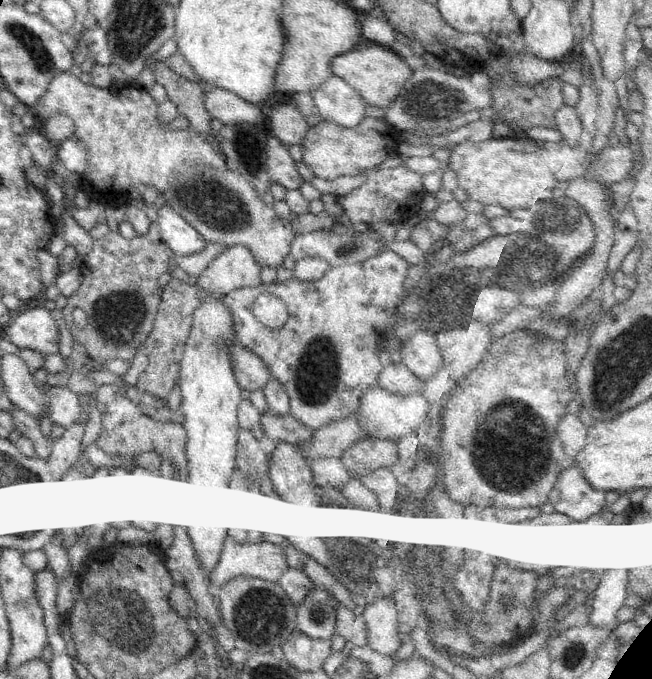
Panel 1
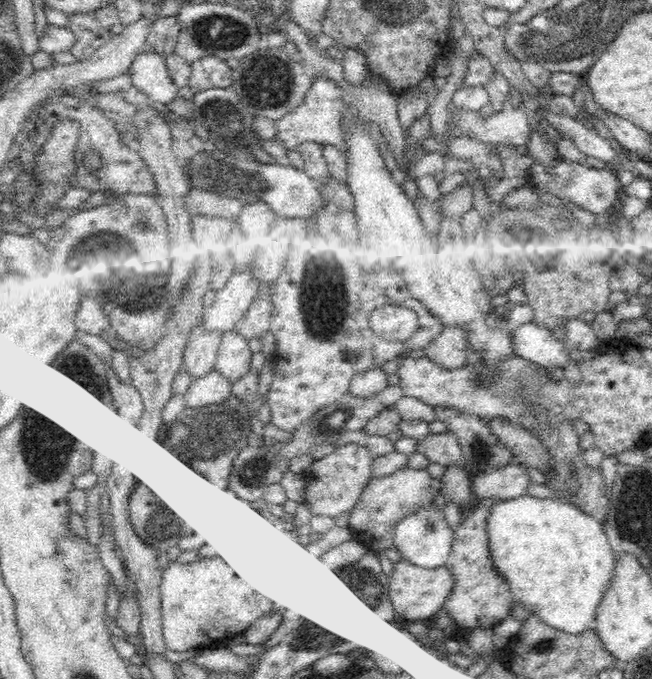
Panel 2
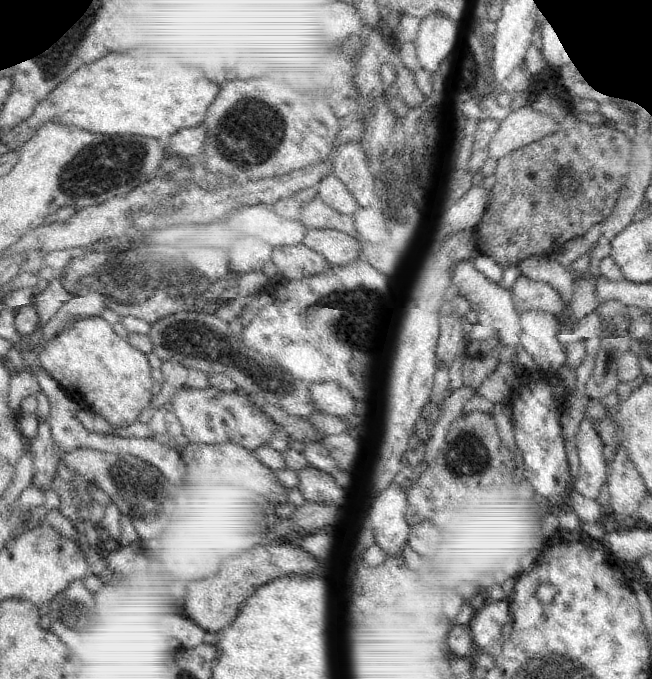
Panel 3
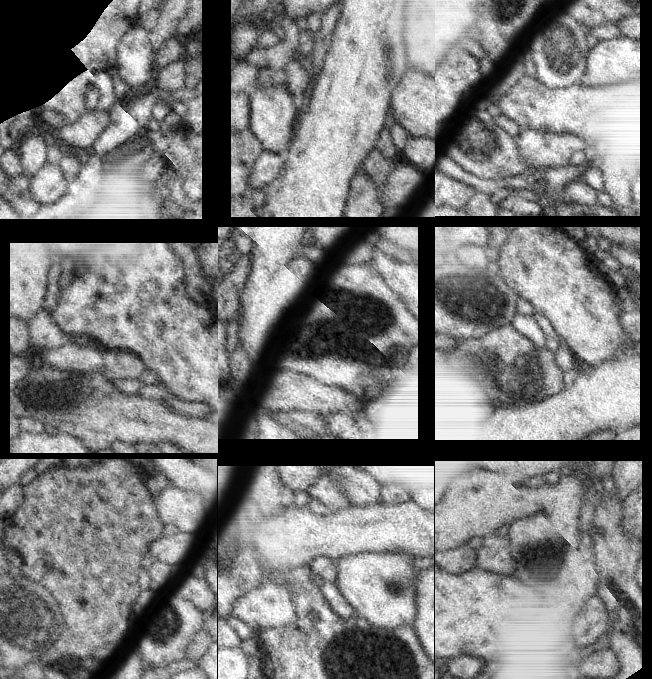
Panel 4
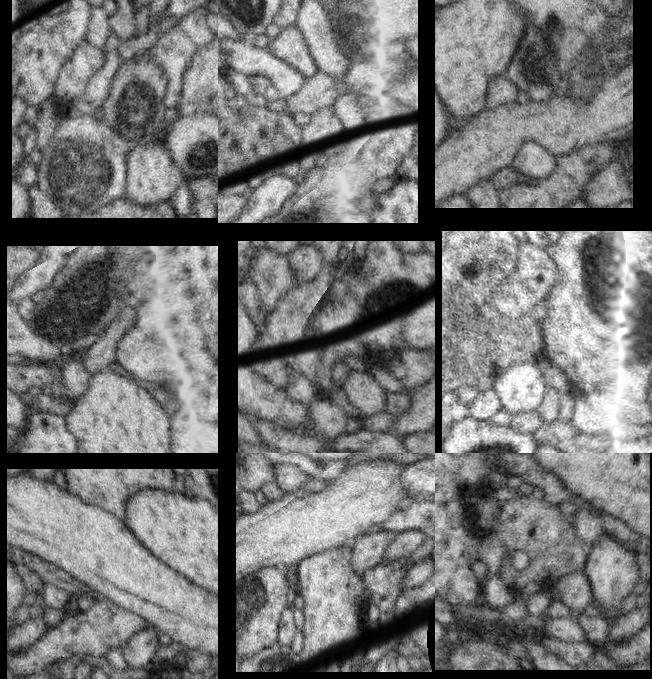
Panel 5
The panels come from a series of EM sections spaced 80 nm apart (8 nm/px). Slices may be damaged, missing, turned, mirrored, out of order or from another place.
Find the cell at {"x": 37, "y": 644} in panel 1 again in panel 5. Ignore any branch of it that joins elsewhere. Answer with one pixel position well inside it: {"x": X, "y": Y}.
{"x": 268, "y": 198}

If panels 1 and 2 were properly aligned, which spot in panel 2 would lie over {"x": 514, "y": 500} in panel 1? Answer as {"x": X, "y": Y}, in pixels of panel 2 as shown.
{"x": 82, "y": 229}

